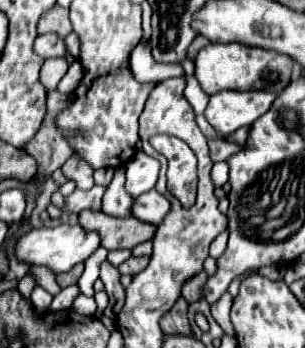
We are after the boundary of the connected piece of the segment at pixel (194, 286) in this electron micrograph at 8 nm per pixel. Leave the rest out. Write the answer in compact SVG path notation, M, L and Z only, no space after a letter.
M201 273L199 277L195 277L193 281L189 281L187 285L183 285L183 297L189 301L189 303L195 303L203 297L203 285L207 281L207 273Z

